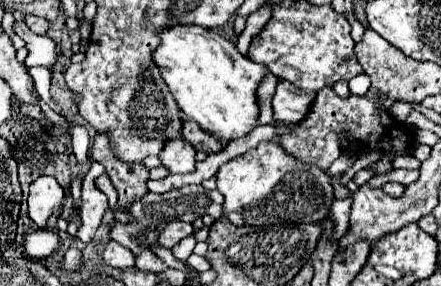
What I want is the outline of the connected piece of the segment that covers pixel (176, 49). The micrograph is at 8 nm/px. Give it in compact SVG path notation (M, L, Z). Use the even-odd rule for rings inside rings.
M195 25L171 27L161 35L155 63L159 63L161 75L169 85L169 91L175 95L179 109L199 123L205 133L231 143L249 135L257 127L257 89L269 75L269 69L263 63L243 57L229 39Z

